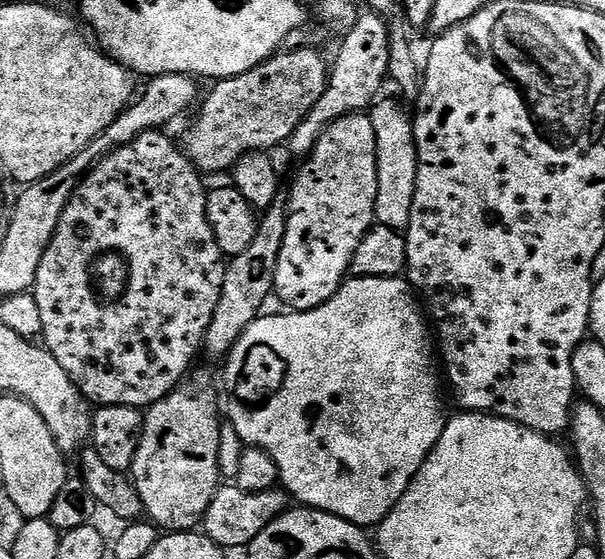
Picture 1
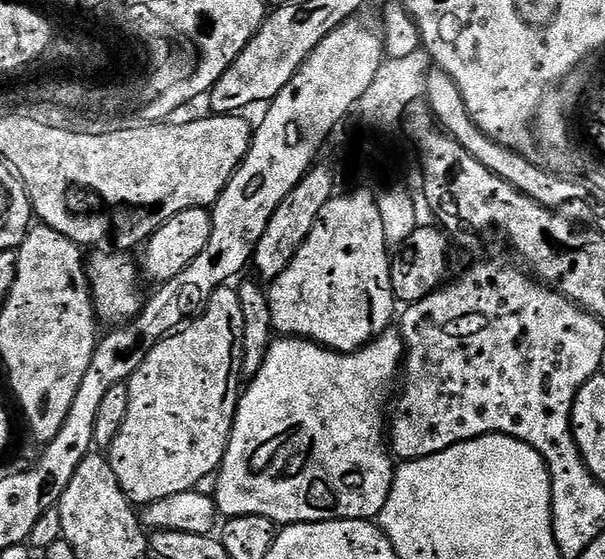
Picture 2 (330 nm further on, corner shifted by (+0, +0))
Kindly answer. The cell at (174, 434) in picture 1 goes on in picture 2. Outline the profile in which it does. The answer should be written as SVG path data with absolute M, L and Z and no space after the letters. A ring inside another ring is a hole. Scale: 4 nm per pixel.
M225 286L216 291L210 298L208 307L195 317L187 326L181 327L172 333L171 336L160 340L158 346L154 346L150 350L150 354L146 354L146 362L142 362L142 366L138 366L136 373L126 381L128 393L130 394L130 410L126 422L122 426L122 430L118 434L118 438L112 443L112 447L107 449L106 455L112 464L114 474L118 478L118 482L122 486L122 490L128 499L136 506L147 506L170 498L174 494L182 494L195 489L196 484L202 478L211 472L217 471L224 462L224 451L228 449L228 439L232 436L232 420L236 416L236 406L238 400L238 392L232 389L232 375L243 373L244 371L244 327L242 326L242 306L240 305L240 294L235 287Z

